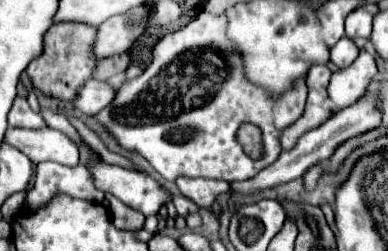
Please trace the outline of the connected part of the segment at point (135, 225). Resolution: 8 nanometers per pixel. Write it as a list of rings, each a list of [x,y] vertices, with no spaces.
[[[111,193],[105,195],[105,199],[111,203],[111,219],[117,229],[143,229],[145,215],[123,205],[119,199],[115,199]]]

